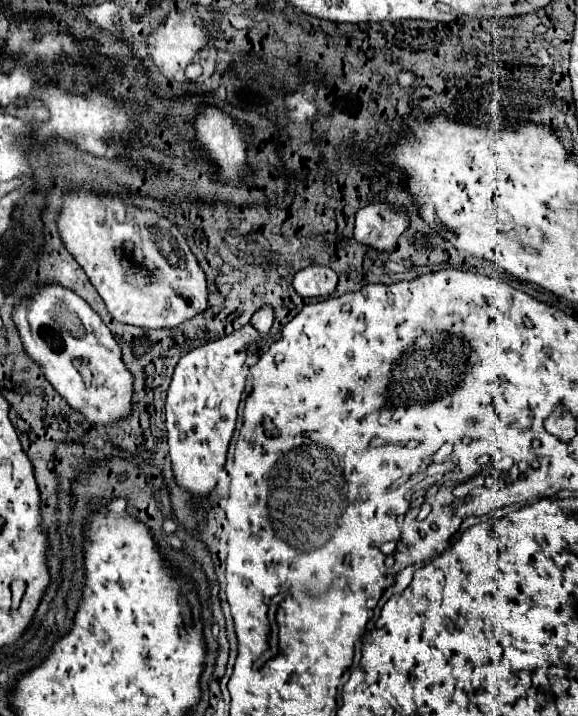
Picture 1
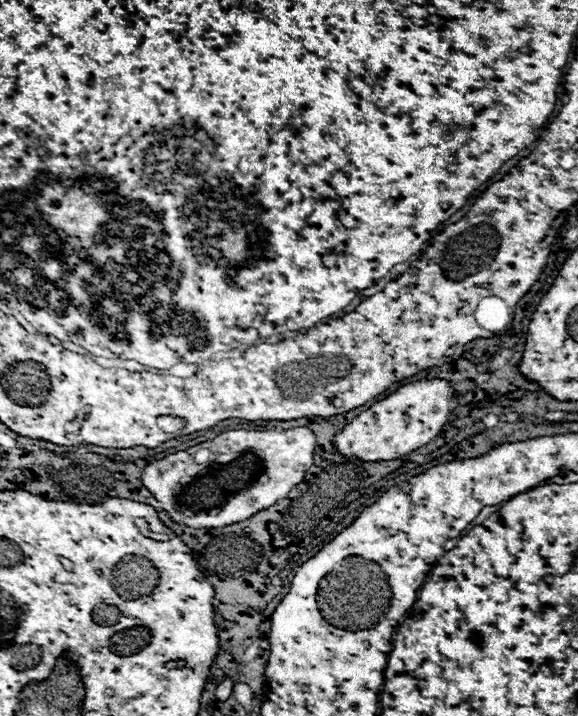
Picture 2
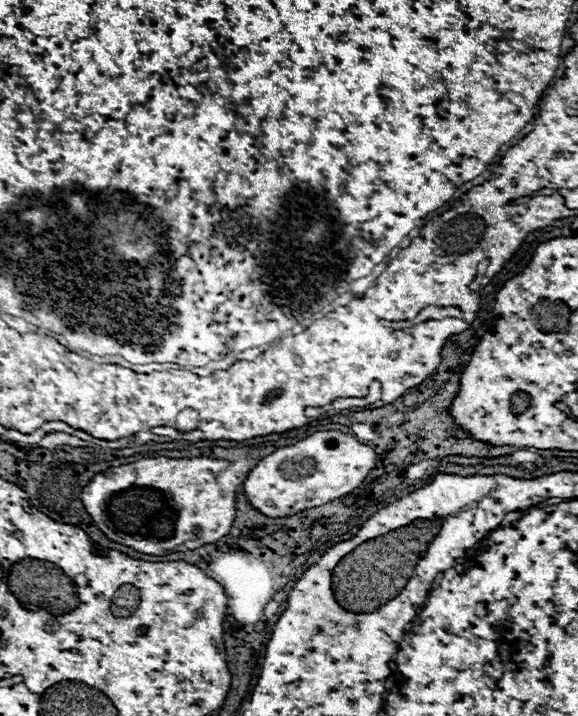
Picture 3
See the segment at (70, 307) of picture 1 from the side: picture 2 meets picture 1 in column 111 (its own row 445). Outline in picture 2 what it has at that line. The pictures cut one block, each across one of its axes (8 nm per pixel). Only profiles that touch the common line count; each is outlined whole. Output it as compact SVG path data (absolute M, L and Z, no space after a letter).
M420 380L406 384L346 424L332 438L332 446L336 454L344 458L358 458L362 462L402 458L440 434L448 420L452 402L452 388L444 380Z

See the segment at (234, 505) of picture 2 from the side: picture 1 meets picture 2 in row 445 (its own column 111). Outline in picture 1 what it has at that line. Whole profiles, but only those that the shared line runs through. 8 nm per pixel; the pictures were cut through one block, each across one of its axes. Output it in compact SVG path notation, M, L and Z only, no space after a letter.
M74 192L64 198L64 208L58 218L60 236L66 248L74 254L78 264L88 274L90 282L96 286L98 294L106 302L108 312L122 324L138 328L176 328L186 320L192 320L196 314L208 308L208 292L204 272L198 266L194 254L190 252L184 236L178 228L158 216L156 212L128 208L120 198L104 196L98 198L86 192Z

